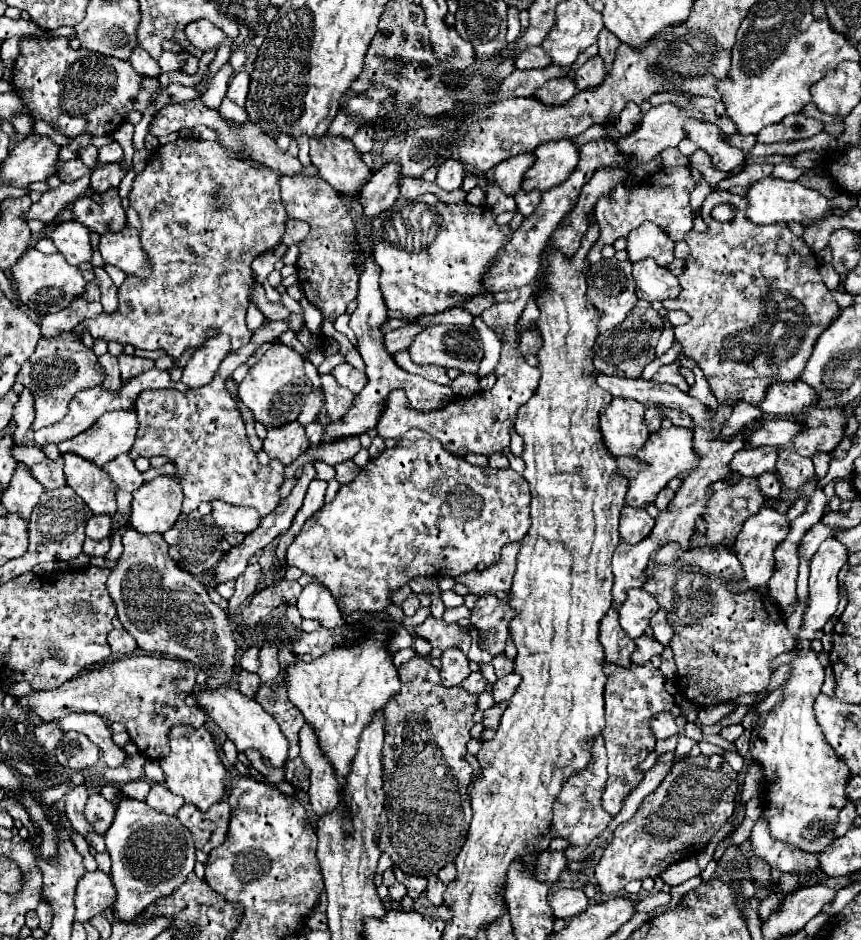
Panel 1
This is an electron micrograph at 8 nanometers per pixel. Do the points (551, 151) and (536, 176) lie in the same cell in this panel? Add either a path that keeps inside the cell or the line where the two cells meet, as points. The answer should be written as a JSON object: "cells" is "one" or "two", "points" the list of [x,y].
{"cells":"one","points":[[544,165]]}

